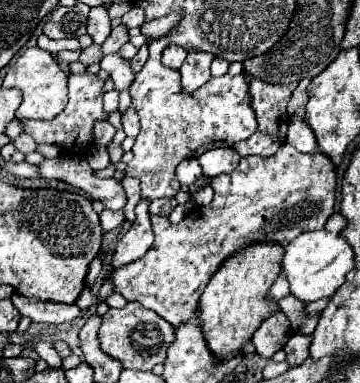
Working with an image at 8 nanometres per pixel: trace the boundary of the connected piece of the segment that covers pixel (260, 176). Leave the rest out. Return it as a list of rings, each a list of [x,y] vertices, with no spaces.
[[[283,144],[275,156],[245,156],[231,174],[213,178],[211,186],[215,190],[213,202],[209,206],[193,208],[179,224],[171,224],[167,216],[151,214],[151,226],[155,234],[153,246],[141,260],[121,266],[111,274],[113,292],[119,292],[127,302],[139,302],[145,308],[157,312],[173,328],[179,328],[181,324],[191,320],[193,312],[199,310],[201,292],[205,290],[209,276],[213,276],[217,268],[221,268],[223,260],[257,242],[279,242],[283,248],[287,248],[287,244],[301,232],[323,230],[335,208],[333,162],[319,152],[297,152],[289,144]]]

